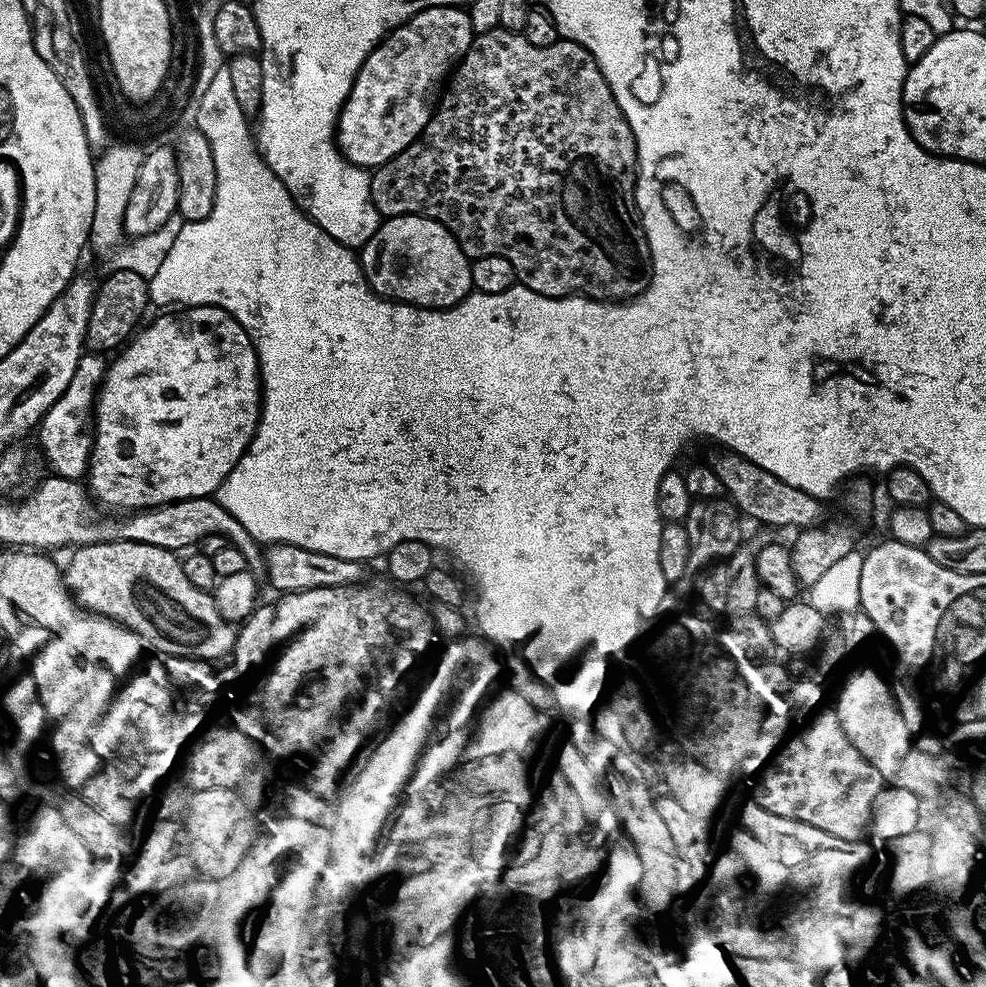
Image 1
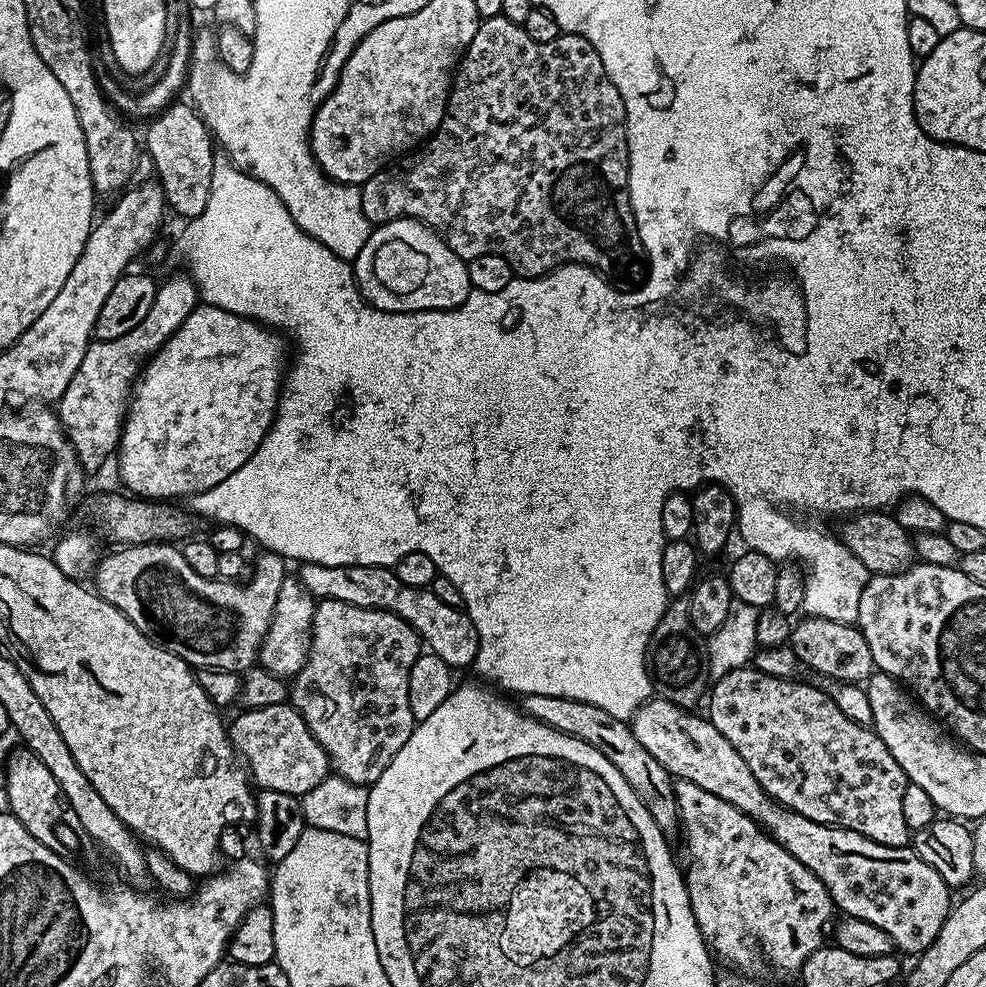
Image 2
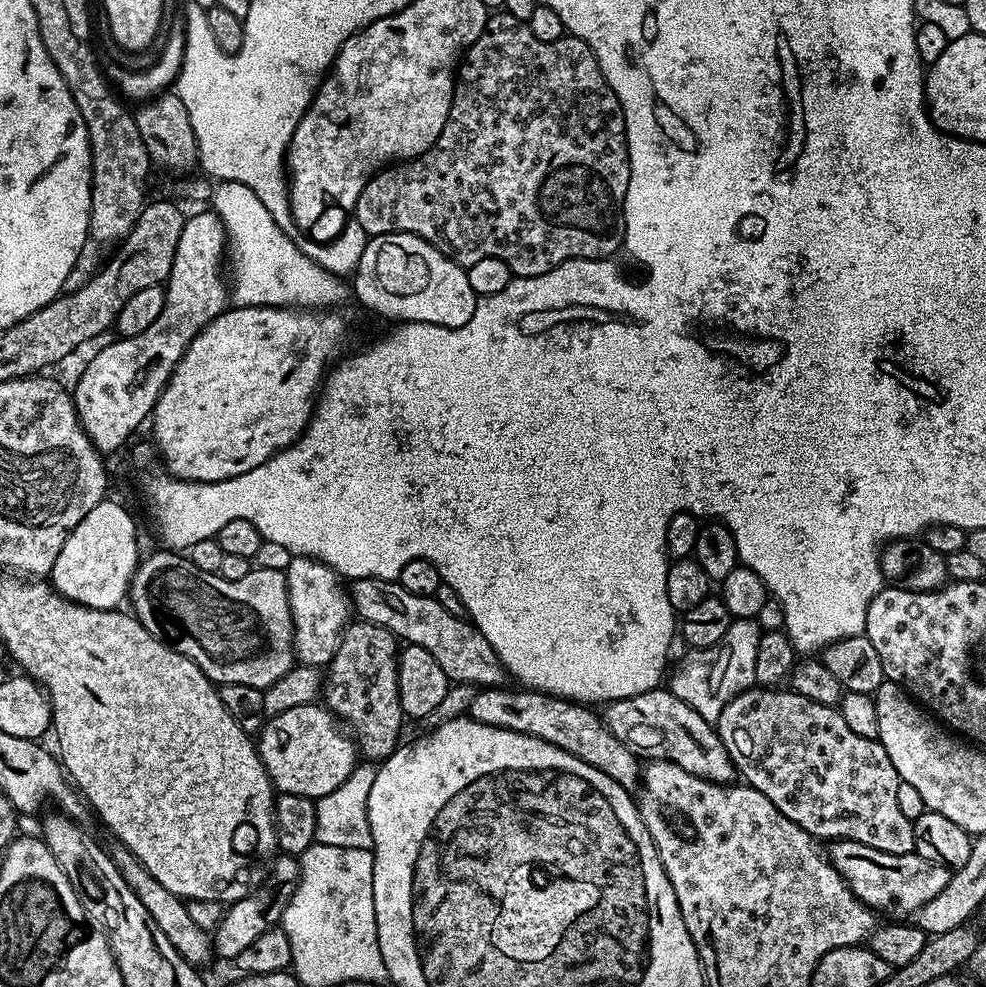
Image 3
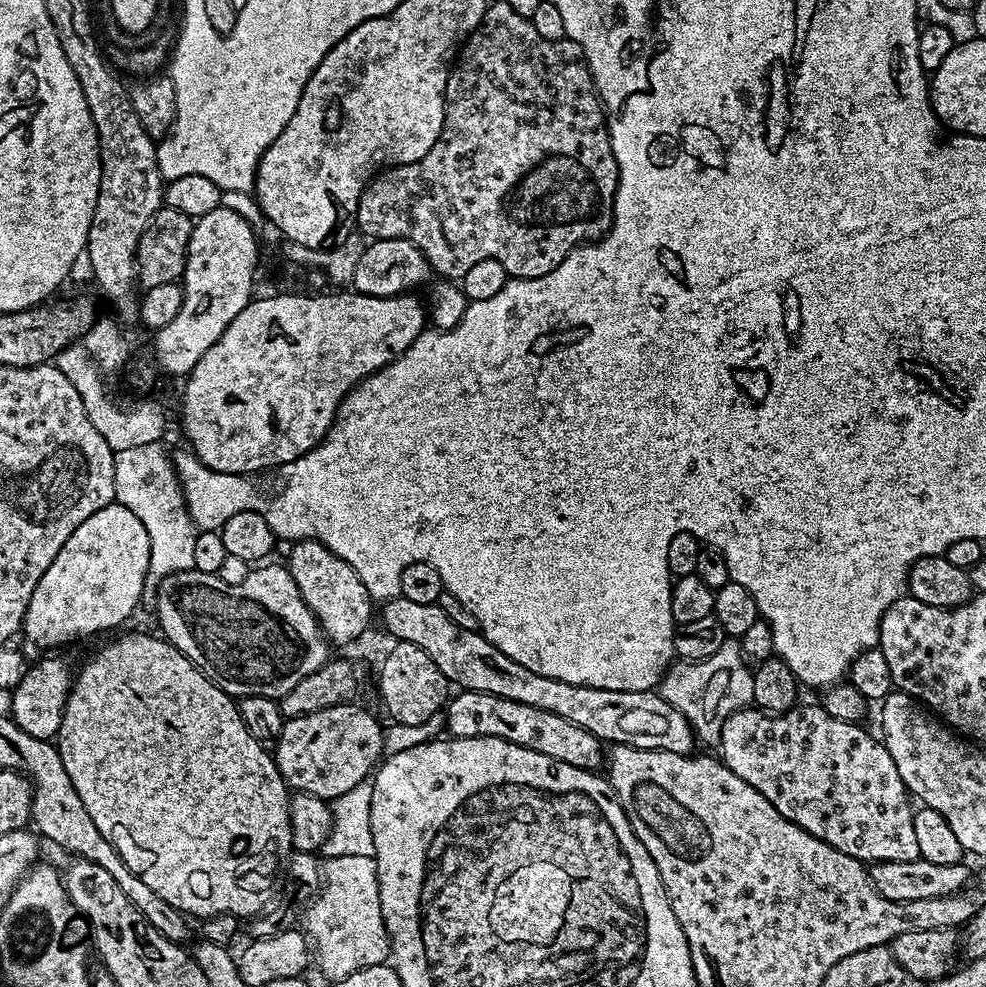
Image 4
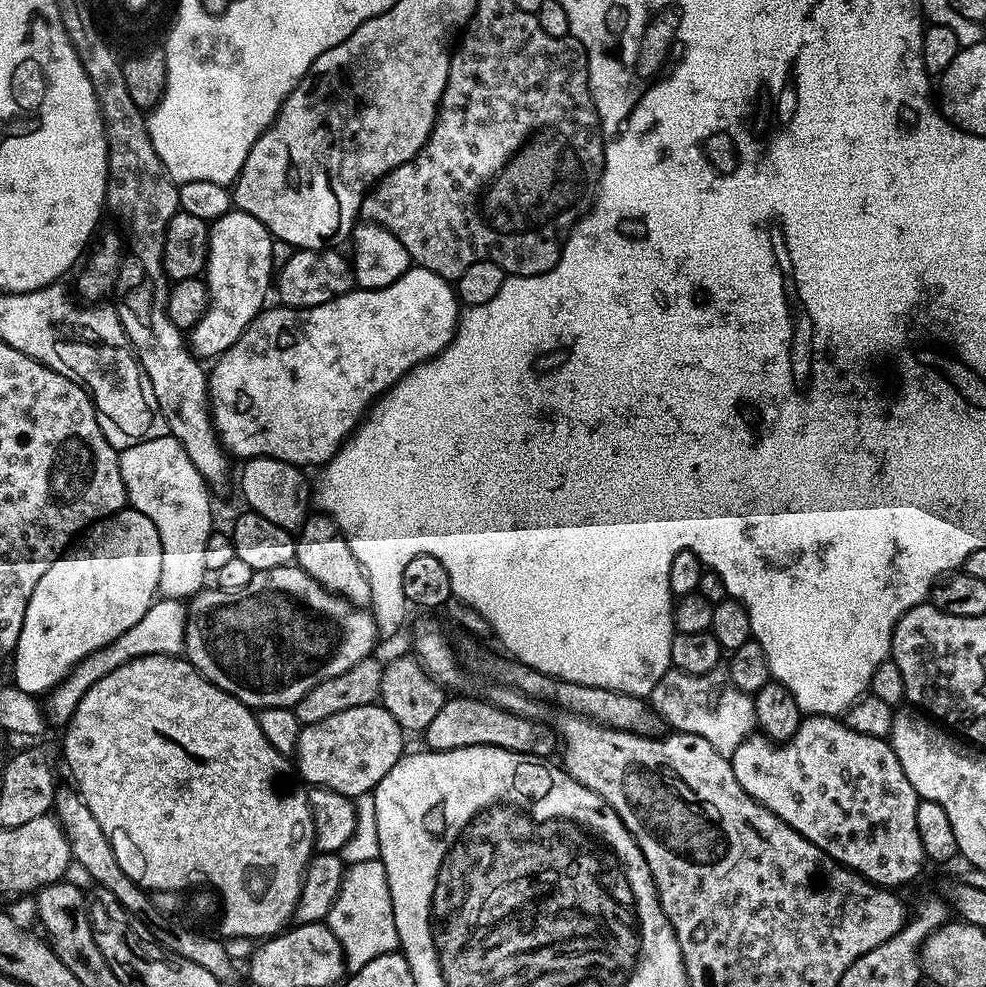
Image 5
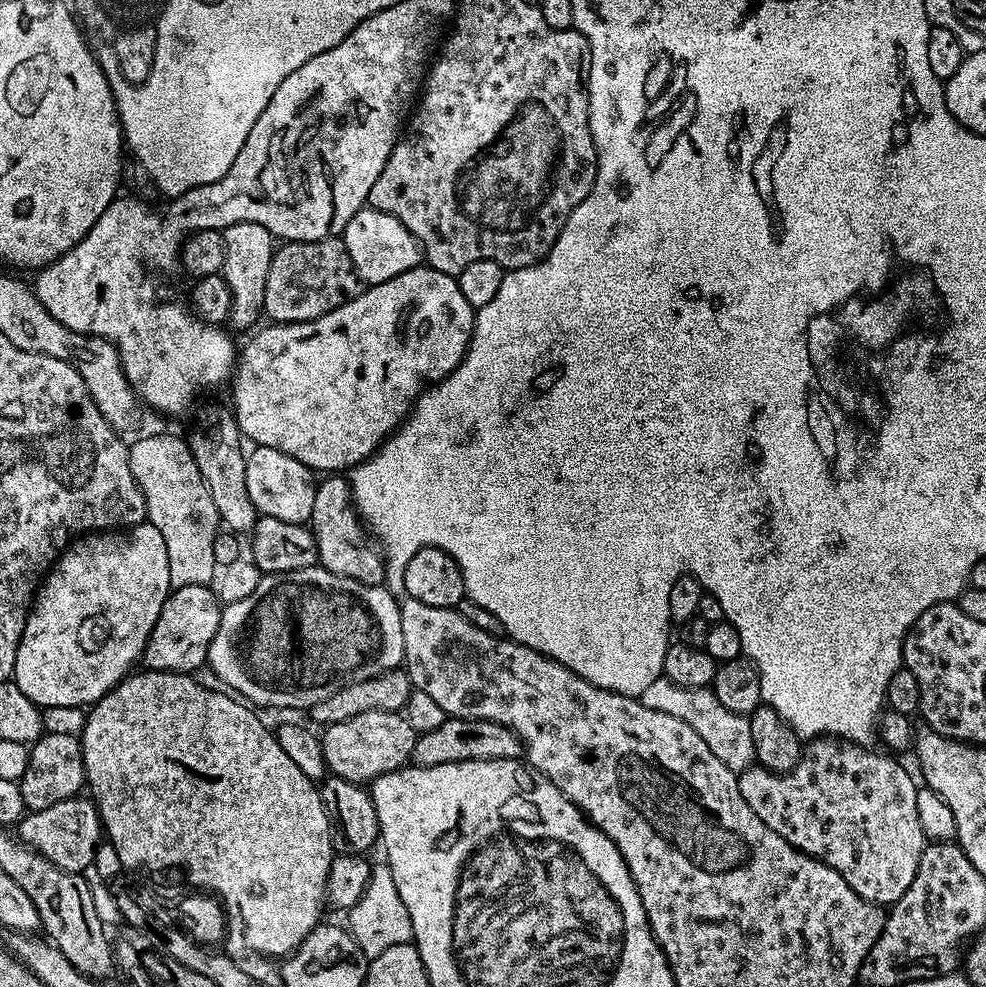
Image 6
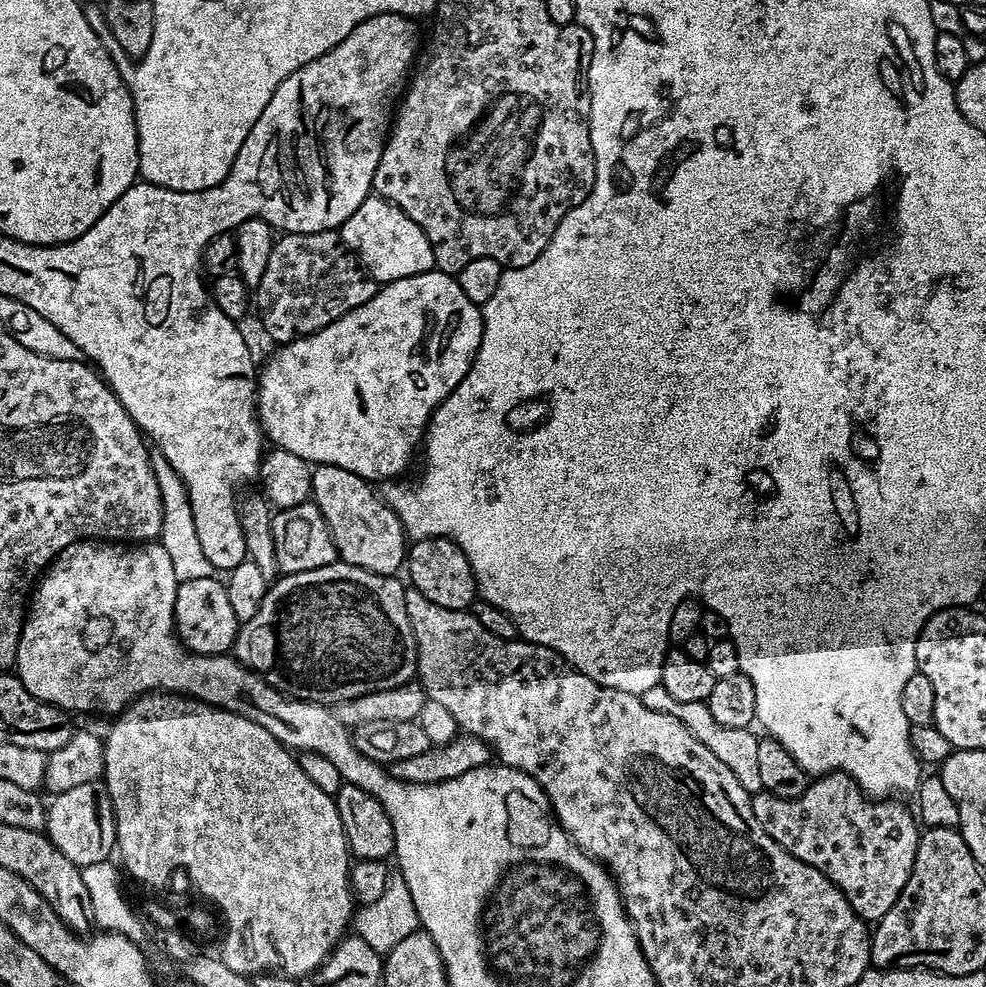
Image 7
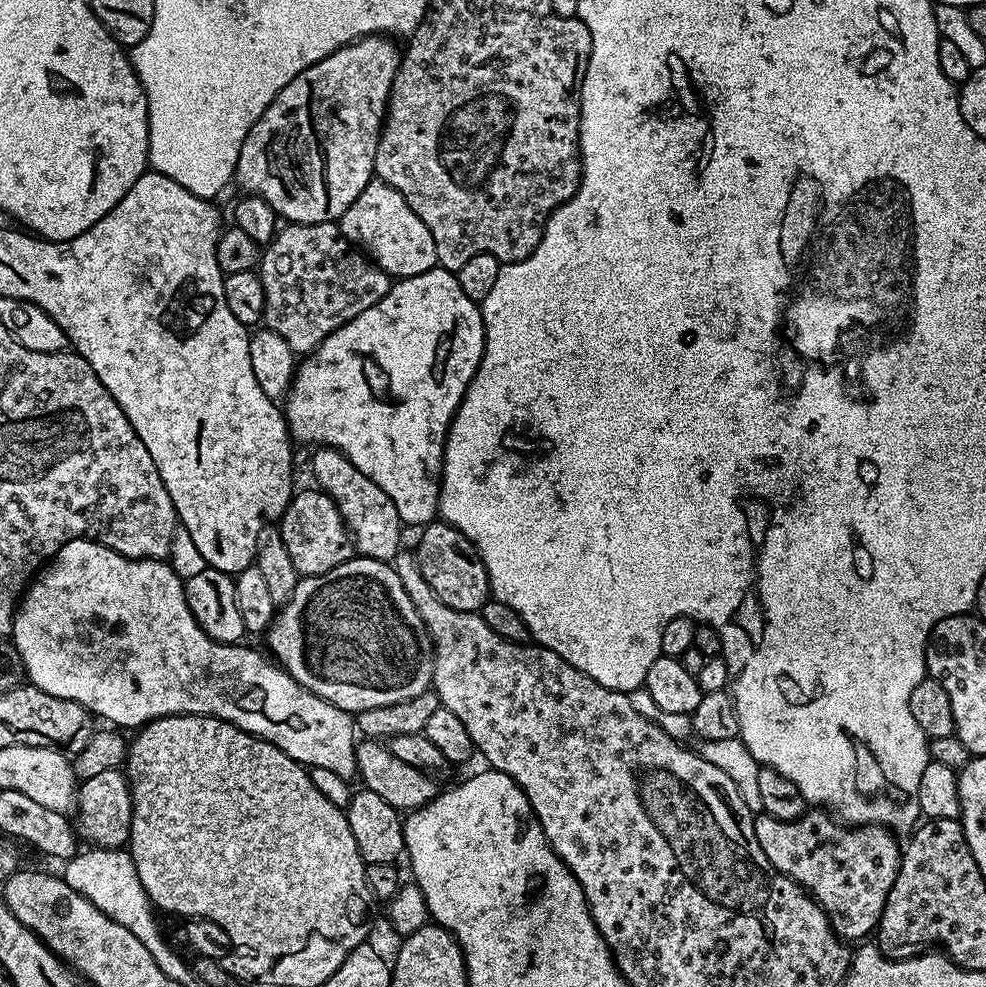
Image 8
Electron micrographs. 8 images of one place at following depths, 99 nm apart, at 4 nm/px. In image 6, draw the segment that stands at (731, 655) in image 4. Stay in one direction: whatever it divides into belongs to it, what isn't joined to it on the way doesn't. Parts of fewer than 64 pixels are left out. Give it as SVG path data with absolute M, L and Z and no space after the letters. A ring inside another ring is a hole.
M661 674L654 682L650 682L650 686L646 686L646 690L642 690L639 699L642 706L650 706L650 710L662 710L662 714L674 714L674 718L682 718L682 722L686 722L686 726L696 731L698 738L702 738L702 742L706 742L706 746L714 750L714 758L721 760L732 772L739 774L745 768L753 767L756 756L750 736L749 717L734 714L734 710L722 706L711 687L678 686Z

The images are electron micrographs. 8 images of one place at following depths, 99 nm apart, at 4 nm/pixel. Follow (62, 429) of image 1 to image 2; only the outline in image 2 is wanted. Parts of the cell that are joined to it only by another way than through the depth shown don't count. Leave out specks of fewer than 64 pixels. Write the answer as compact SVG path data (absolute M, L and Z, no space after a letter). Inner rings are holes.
M183 275L157 287L156 301L154 306L150 306L150 314L146 314L146 318L142 318L142 322L134 326L130 334L122 334L122 338L113 340L93 339L86 354L82 354L78 370L74 370L74 378L70 378L70 386L66 386L60 395L60 424L85 473L92 474L111 456L113 459L120 444L120 431L124 428L124 418L130 407L130 393L138 373L198 306L196 284L191 275Z

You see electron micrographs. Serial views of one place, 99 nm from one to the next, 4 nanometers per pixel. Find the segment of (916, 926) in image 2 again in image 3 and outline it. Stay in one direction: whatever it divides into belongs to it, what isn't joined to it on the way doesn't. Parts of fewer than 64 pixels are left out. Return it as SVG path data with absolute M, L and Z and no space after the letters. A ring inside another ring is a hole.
M667 687L652 688L637 696L611 701L603 709L602 719L614 738L641 757L648 756L644 758L649 761L665 760L715 784L730 784L737 779L736 765L715 727ZM834 840L827 845L826 855L847 882L848 889L873 912L885 912L888 918L911 917L922 906L926 906L930 898L942 894L948 885L949 869L915 852L886 854L882 850L874 850L874 846L862 846L862 842Z

